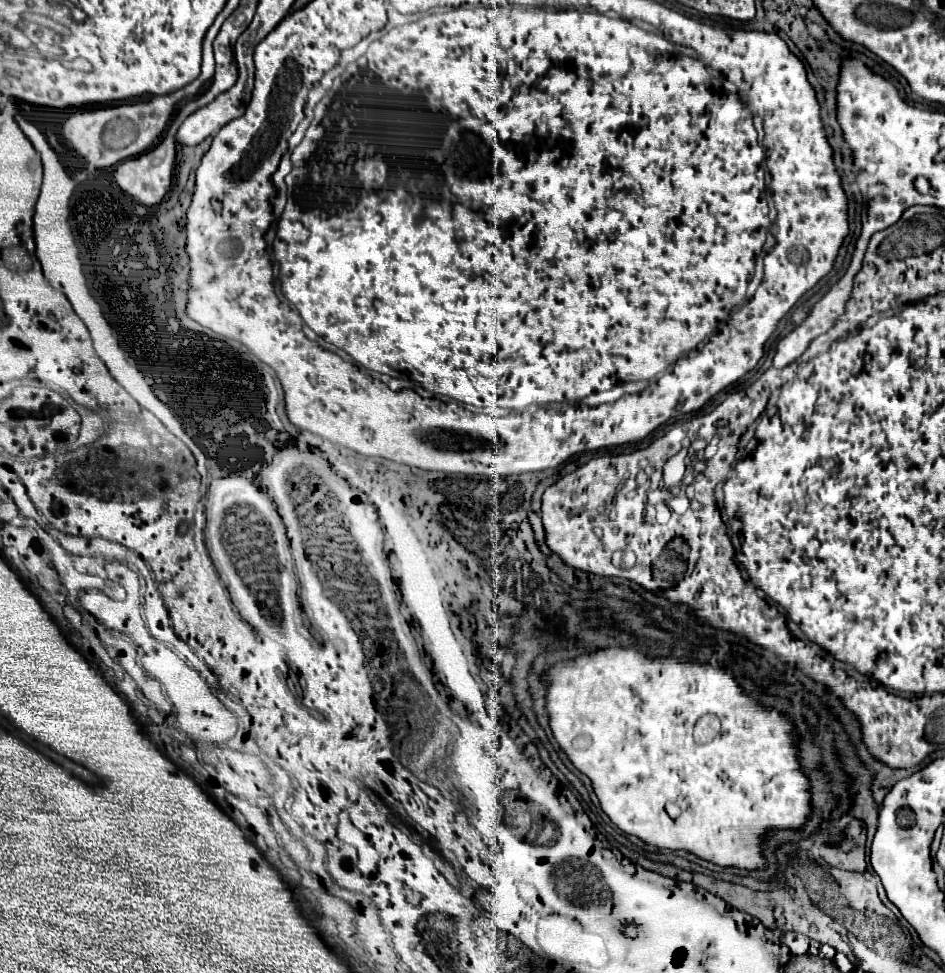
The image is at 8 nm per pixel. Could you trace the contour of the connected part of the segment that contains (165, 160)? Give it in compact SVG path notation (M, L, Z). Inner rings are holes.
M212 83L210 87L212 87L212 91L206 91L206 93L202 93L200 97L196 97L196 99L192 99L192 101L188 101L186 105L180 107L180 111L178 111L176 117L172 119L172 123L170 123L170 127L168 127L164 139L160 141L160 145L156 145L154 149L150 149L150 151L144 153L144 155L138 155L138 157L132 157L132 159L122 161L122 163L116 167L114 177L116 177L116 183L120 185L122 191L126 191L126 193L132 195L136 201L140 201L142 205L148 205L148 207L150 207L150 205L156 205L156 203L160 203L160 201L164 199L164 195L170 191L170 185L172 185L174 161L176 161L176 131L178 131L180 123L182 123L190 113L194 113L196 109L200 109L200 107L204 107L206 103L210 103L212 99L216 99L216 91L220 91L220 83Z

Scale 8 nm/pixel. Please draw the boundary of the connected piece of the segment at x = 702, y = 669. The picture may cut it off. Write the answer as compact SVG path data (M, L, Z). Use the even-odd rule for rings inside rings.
M614 647L614 649L582 655L574 661L558 663L550 671L546 671L542 679L548 685L548 713L550 713L550 727L552 727L556 741L560 743L560 747L564 749L568 759L574 763L574 767L590 777L592 787L600 799L604 813L622 831L636 835L644 843L656 845L660 849L672 849L672 851L686 849L686 851L690 851L702 859L708 859L716 865L722 865L722 867L736 865L742 869L756 869L756 867L764 867L764 859L760 857L760 835L764 831L768 831L768 829L796 829L796 827L804 825L804 819L810 813L810 793L808 793L810 785L808 785L808 779L800 771L800 765L796 761L796 749L792 747L796 741L794 727L790 723L786 723L786 719L780 713L764 709L758 701L752 701L746 695L742 695L740 687L734 683L732 673L724 671L722 667L688 663L684 659L652 659L652 657L648 657L636 649ZM706 713L714 713L720 717L722 731L710 743L696 745L694 737L692 737L694 723ZM668 803L670 803L670 807L678 807L676 817L670 815Z

